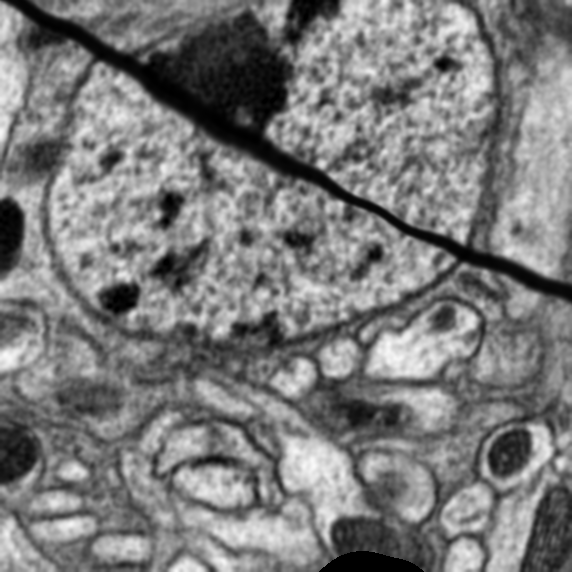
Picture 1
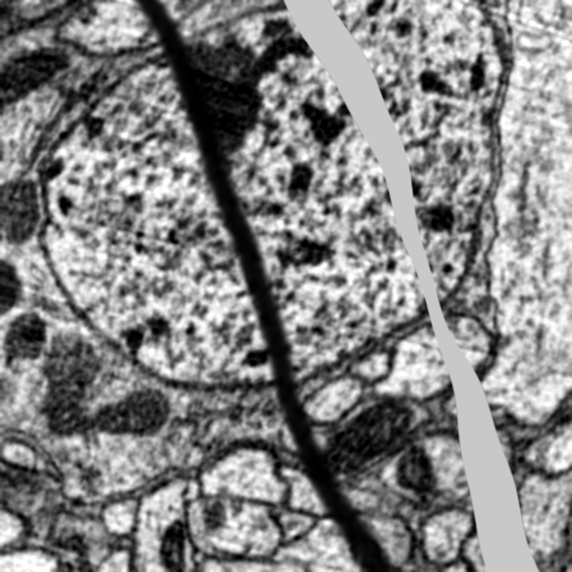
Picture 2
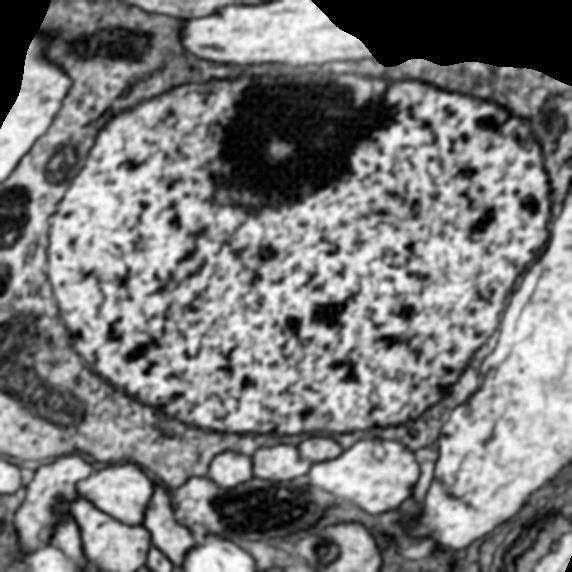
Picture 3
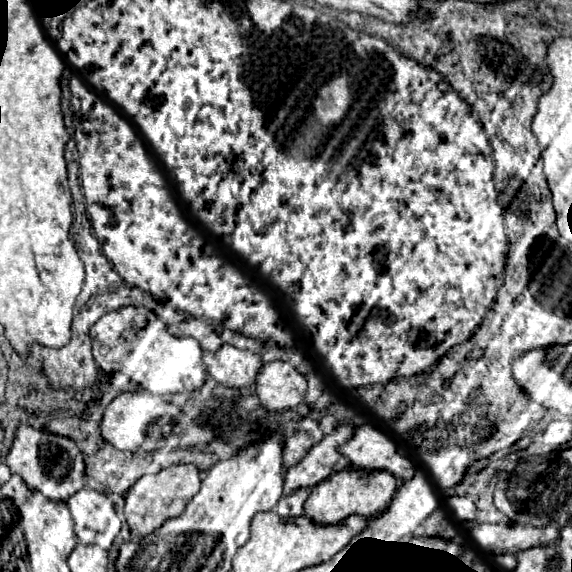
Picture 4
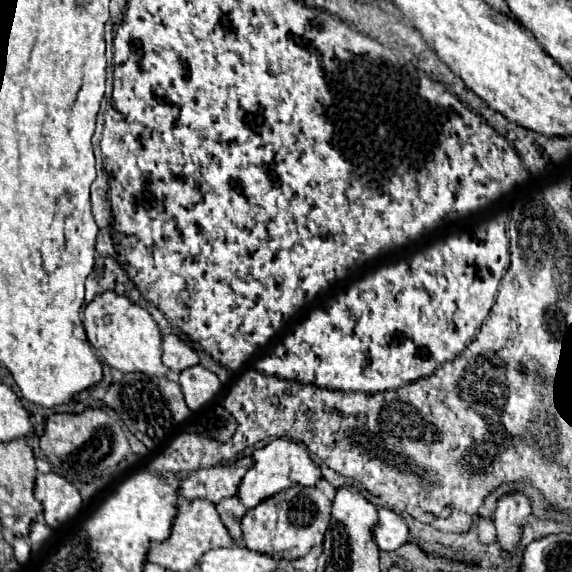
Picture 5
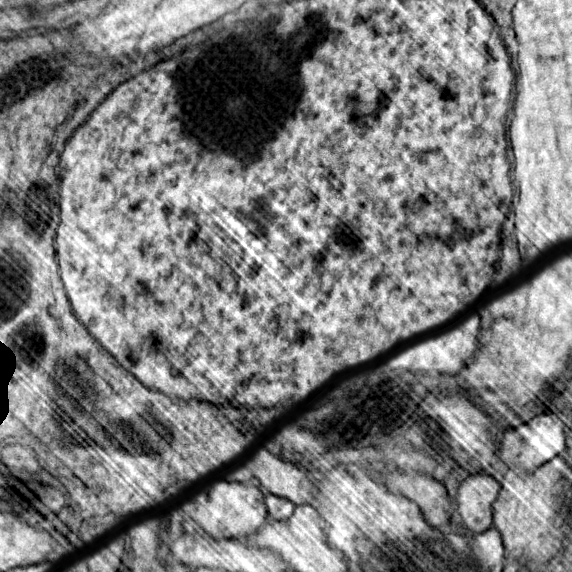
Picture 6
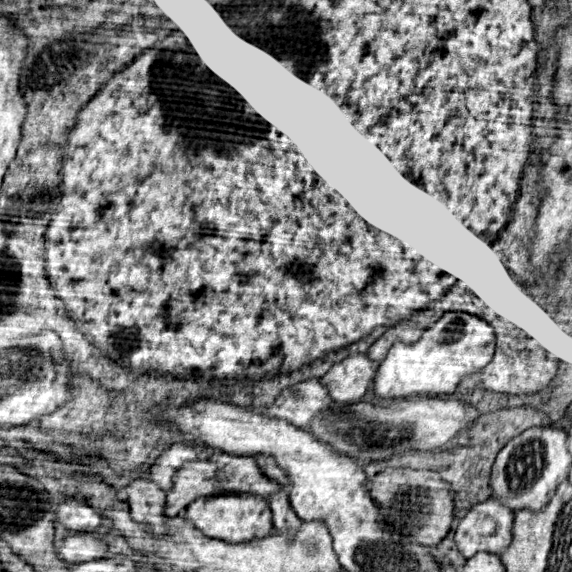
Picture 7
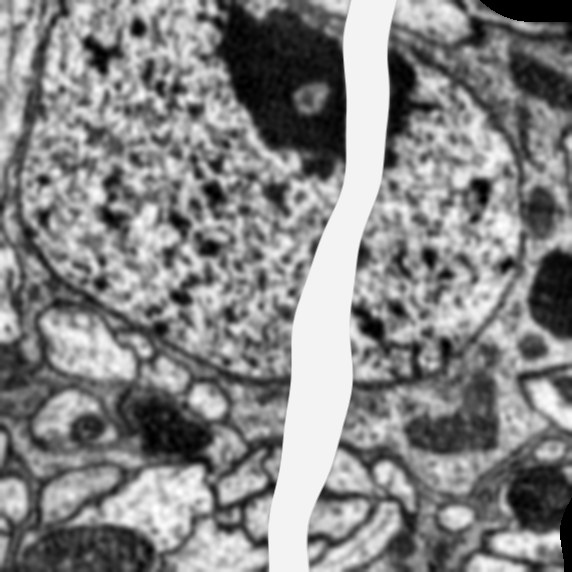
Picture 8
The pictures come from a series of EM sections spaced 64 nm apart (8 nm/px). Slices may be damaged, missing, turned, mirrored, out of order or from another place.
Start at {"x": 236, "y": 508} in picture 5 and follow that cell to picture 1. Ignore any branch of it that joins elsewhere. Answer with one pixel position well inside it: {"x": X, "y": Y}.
{"x": 269, "y": 493}

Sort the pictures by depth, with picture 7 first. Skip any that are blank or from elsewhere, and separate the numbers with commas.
7, 1, 4, 8, 3, 6, 2, 5

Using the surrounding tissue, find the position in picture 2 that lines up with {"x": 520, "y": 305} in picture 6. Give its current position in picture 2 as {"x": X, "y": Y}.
{"x": 534, "y": 324}

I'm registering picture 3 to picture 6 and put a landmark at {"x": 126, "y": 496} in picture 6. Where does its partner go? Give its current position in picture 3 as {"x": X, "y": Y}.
{"x": 18, "y": 450}

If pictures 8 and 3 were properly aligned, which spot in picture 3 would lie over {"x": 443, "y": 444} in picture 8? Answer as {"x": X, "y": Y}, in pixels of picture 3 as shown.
{"x": 40, "y": 409}

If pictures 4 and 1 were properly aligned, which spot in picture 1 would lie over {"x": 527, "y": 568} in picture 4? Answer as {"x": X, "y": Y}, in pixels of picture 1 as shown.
{"x": 6, "y": 535}

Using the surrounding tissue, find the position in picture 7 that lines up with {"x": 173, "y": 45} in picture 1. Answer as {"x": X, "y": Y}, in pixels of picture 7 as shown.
{"x": 178, "y": 41}

